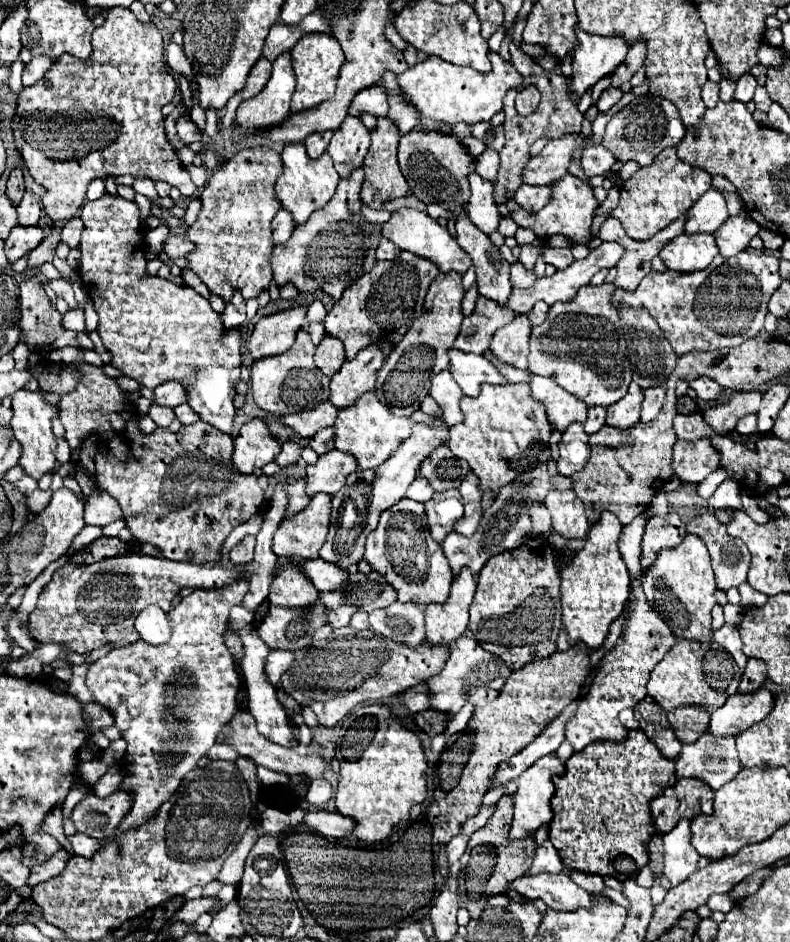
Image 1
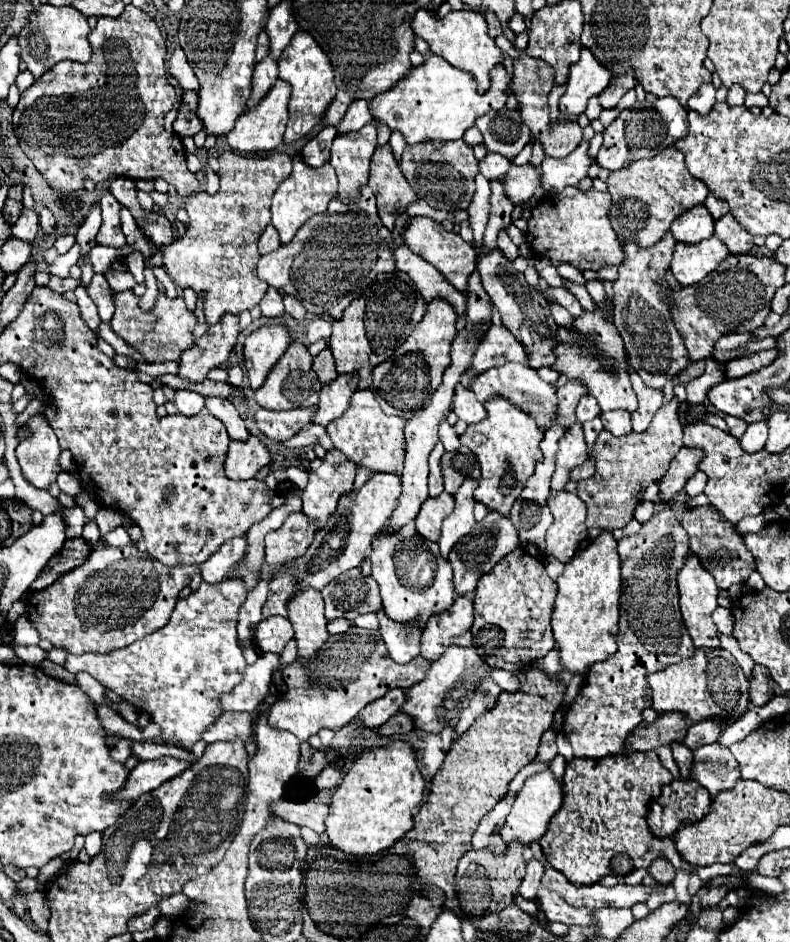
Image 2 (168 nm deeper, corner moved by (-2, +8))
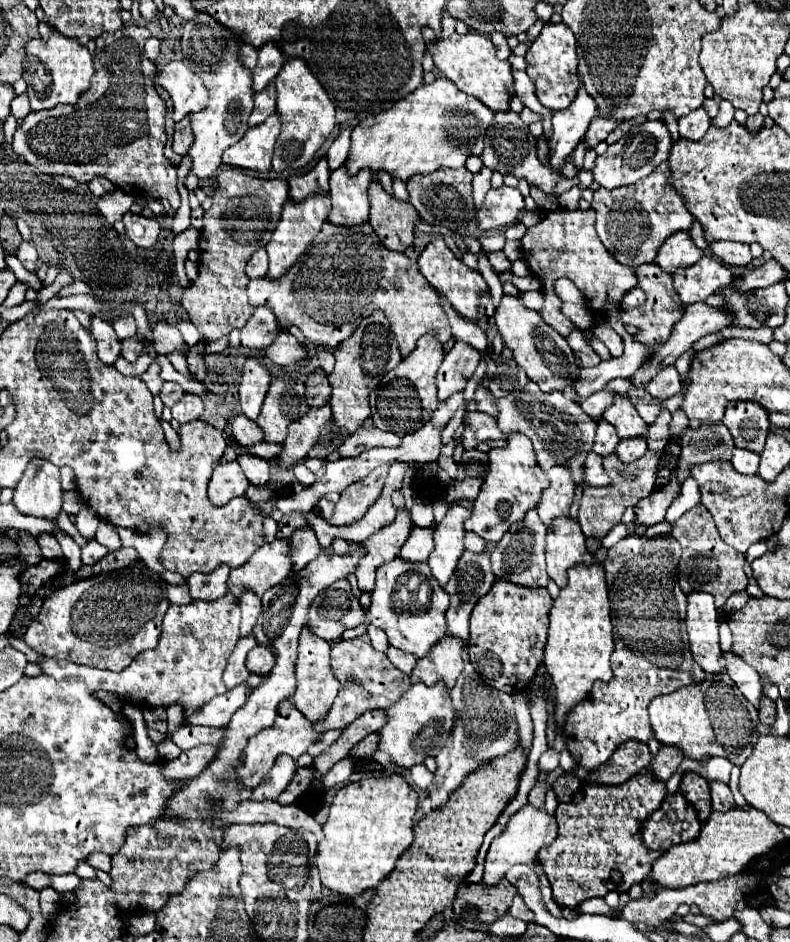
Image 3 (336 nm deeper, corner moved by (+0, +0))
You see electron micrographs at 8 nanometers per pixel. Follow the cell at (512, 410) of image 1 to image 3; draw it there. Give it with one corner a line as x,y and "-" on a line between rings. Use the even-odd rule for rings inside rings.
512,434
508,436
508,444
504,448
492,448
488,456
490,472
482,484
478,498
474,500
472,516
464,522
464,528
468,532
476,532
486,542
498,542
514,522
522,522
524,514
540,504
540,494
548,486
548,478
546,472
536,464
528,436

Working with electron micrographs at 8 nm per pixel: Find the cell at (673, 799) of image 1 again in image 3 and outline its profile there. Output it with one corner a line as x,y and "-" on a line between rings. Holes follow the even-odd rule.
668,794
662,806
644,822
642,842
648,850
668,850
682,842
692,842
700,832
694,806
682,794

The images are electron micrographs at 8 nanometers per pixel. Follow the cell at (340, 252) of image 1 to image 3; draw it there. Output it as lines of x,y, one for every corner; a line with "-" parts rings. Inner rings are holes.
324,222
318,242
300,256
286,276
278,280
252,278
248,282
248,302
254,308
268,306
280,330
296,326
314,346
330,350
336,350
350,338
356,326
376,310
386,314
402,358
416,348
418,338
426,332
432,332
442,344
452,338
440,298
436,290
424,282
416,260
384,248
368,222
352,228

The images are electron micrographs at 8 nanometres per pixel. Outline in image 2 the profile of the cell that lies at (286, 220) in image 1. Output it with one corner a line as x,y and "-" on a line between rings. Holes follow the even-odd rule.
268,224
268,226
266,226
266,230
264,230
264,234
260,236
260,244
258,244
260,254
268,254
268,252
276,250
278,246
280,246
278,232
272,228
272,224

